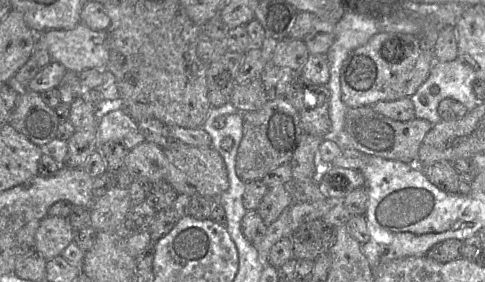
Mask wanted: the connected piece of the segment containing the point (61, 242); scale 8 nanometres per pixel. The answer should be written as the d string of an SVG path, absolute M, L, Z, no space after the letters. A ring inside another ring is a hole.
M47 216L39 222L36 232L36 253L45 260L61 255L74 234L68 217Z

